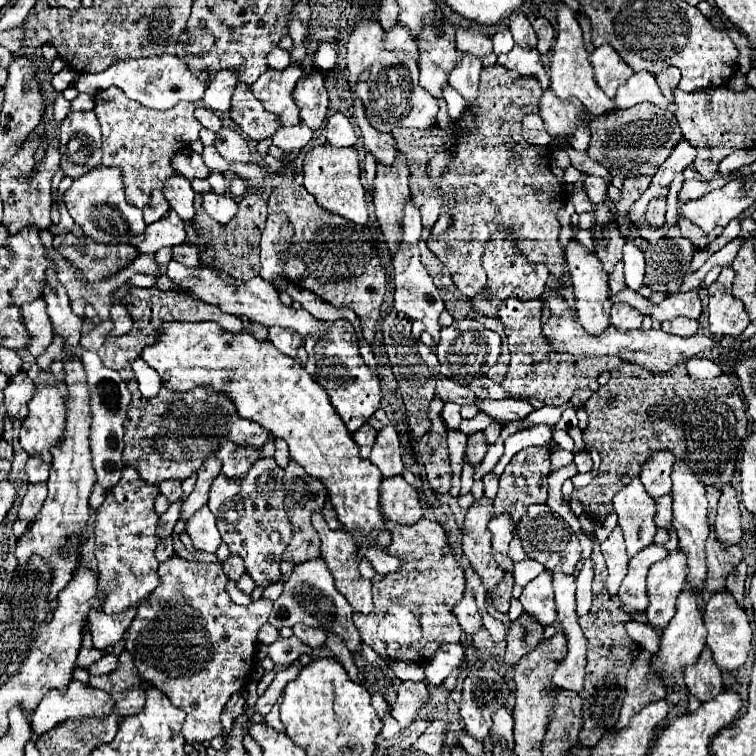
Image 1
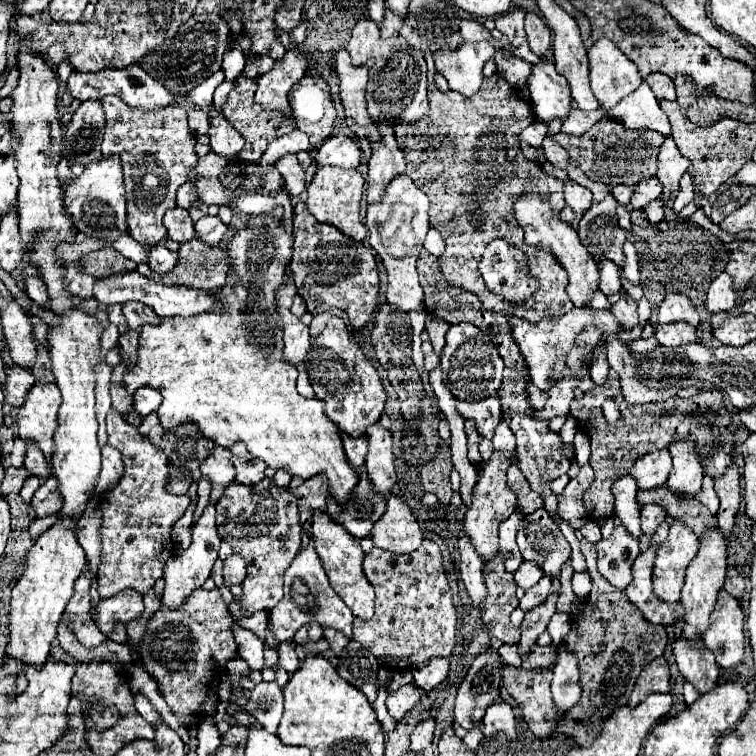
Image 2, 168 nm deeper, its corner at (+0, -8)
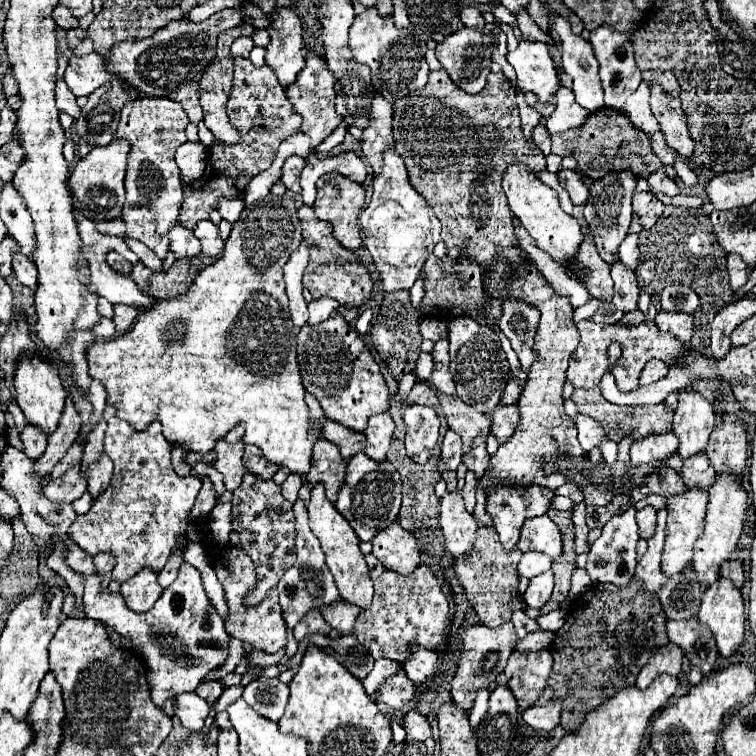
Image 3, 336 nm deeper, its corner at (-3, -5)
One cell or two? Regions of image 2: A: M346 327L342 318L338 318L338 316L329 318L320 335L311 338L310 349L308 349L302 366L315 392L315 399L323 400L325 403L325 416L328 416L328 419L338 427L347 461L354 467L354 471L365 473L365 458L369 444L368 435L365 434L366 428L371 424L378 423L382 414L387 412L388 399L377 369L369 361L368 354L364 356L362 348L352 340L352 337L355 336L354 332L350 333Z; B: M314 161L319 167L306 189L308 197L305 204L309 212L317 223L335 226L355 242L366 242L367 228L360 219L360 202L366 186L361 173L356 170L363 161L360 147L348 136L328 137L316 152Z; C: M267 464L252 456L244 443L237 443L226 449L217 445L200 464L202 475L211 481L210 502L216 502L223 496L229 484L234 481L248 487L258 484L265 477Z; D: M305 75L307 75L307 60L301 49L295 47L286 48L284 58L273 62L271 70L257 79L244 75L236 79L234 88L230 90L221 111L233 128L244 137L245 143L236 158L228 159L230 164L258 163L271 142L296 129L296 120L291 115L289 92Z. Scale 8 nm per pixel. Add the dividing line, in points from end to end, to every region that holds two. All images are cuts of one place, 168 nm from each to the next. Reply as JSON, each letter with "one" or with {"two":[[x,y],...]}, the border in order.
{"A":{"two":[[339,432],[343,431],[353,437],[364,434]]},"B":{"two":[[319,167],[331,165],[355,169]]},"C":{"two":[[230,449],[233,465],[235,480]]},"D":{"two":[[257,79],[256,91],[254,93],[255,101],[267,110],[278,109],[290,115]]}}

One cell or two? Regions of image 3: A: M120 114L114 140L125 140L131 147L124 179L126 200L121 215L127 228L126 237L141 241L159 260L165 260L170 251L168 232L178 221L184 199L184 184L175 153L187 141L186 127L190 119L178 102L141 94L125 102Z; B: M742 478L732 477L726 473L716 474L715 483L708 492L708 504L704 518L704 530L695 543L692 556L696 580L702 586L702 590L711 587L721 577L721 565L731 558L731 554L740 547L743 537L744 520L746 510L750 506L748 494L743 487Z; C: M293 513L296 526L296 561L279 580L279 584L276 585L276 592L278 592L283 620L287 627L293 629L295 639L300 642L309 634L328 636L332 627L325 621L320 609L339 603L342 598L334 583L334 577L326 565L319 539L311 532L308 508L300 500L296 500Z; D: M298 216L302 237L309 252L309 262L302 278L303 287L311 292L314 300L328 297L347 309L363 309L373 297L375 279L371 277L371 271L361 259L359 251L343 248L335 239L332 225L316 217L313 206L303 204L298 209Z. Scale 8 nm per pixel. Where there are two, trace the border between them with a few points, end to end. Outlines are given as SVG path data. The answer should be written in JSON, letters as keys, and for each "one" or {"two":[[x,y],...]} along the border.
{"A":"one","B":"one","C":{"two":[[319,610],[313,608],[292,628]]},"D":"one"}

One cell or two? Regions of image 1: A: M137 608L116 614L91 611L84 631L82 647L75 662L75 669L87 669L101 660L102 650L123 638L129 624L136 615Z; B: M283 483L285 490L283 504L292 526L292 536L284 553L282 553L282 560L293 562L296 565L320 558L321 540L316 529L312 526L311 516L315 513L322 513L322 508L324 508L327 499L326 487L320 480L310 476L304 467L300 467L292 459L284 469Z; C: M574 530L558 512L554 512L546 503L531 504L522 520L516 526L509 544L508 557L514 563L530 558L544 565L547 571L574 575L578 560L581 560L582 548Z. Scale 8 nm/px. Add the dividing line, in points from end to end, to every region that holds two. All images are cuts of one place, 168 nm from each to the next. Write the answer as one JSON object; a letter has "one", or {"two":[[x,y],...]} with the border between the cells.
{"A":{"two":[[88,626],[90,646],[101,650]]},"B":"one","C":{"two":[[517,530],[523,550],[528,556]]}}

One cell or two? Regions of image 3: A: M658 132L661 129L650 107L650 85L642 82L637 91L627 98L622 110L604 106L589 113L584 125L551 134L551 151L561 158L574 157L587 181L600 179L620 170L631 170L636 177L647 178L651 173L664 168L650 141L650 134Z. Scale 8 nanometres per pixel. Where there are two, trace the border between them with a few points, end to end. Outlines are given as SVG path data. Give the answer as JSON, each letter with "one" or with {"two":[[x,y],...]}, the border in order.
{"A":{"two":[[622,110],[622,113],[633,125],[649,134]]}}

